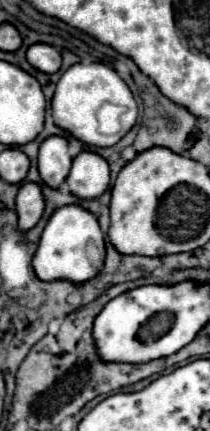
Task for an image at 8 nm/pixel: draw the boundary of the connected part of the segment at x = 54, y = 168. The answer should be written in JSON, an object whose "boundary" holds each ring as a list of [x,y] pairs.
{"boundary":[[[48,136],[40,144],[40,154],[38,154],[38,170],[42,180],[58,188],[66,180],[70,172],[72,158],[68,154],[68,140],[64,136]]]}

